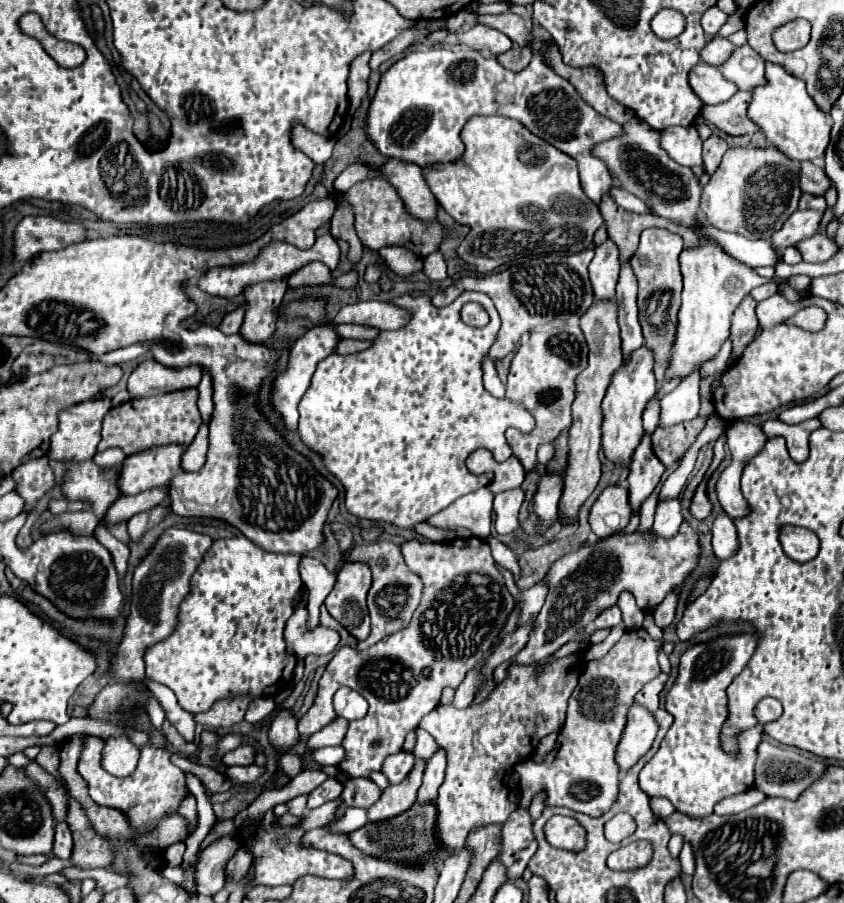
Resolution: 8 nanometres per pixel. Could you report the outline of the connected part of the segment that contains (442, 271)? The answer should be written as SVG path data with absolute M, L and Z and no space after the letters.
M441 251L431 253L429 257L425 257L425 261L423 261L423 273L431 281L443 281L447 277L447 265L445 265L445 259L443 259Z

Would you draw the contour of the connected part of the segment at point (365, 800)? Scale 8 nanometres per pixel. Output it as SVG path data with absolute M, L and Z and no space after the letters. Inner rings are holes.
M349 777L343 783L343 787L345 789L341 793L341 799L343 799L341 811L345 811L347 807L369 809L381 795L381 789L371 779L365 779L365 777Z

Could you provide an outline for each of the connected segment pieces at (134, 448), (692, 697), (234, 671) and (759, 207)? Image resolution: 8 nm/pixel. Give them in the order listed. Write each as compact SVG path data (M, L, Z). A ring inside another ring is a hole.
M193 387L193 389L181 389L181 391L157 395L157 397L131 399L119 407L109 409L109 413L103 419L101 443L97 451L109 449L109 447L121 447L125 455L129 455L153 445L167 445L167 443L189 445L203 421L197 409L197 397L199 397L199 391L197 387Z
M753 635L721 637L687 649L679 663L679 675L665 695L665 709L675 717L671 729L661 741L659 751L639 775L641 789L649 795L667 797L675 811L699 819L713 813L713 807L731 795L743 793L753 785L753 765L762 740L763 725L743 731L735 753L723 751L721 729L729 717L725 689L745 669L753 655Z
M243 535L213 541L199 569L191 577L189 595L185 595L179 605L175 631L167 639L151 645L143 655L147 679L167 685L177 695L179 705L189 713L209 711L213 703L227 697L273 697L283 691L283 687L287 687L293 679L293 669L297 663L297 659L287 653L283 629L285 621L295 611L291 601L303 589L297 571L299 559L301 555L269 553Z
M737 147L723 155L711 181L703 187L701 213L705 221L717 229L739 233L749 239L769 239L769 233L779 229L785 219L797 211L799 197L797 165L789 157L775 147Z

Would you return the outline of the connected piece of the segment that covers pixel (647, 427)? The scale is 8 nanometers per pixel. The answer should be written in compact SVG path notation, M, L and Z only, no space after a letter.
M651 399L651 403L643 411L643 435L653 433L657 427L657 421L659 421L659 403Z

